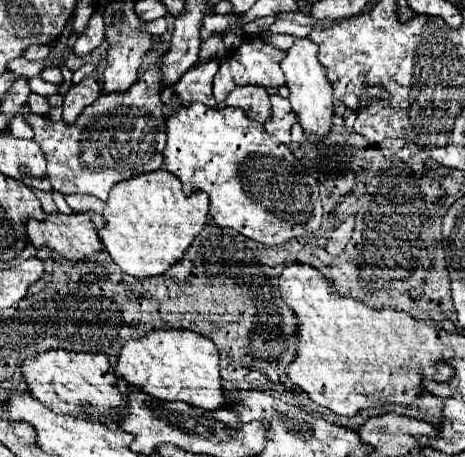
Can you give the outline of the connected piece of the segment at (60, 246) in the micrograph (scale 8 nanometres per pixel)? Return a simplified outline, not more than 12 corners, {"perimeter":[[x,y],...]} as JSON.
{"perimeter":[[46,213],[28,221],[32,245],[70,261],[102,249],[96,213]]}

